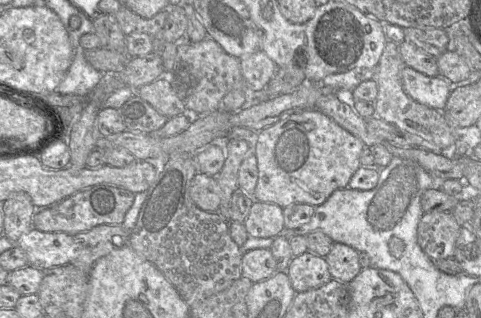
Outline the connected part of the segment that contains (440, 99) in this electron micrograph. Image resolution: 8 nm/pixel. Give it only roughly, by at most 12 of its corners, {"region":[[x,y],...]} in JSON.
{"region":[[413,68],[401,71],[406,94],[442,111],[449,82]]}

